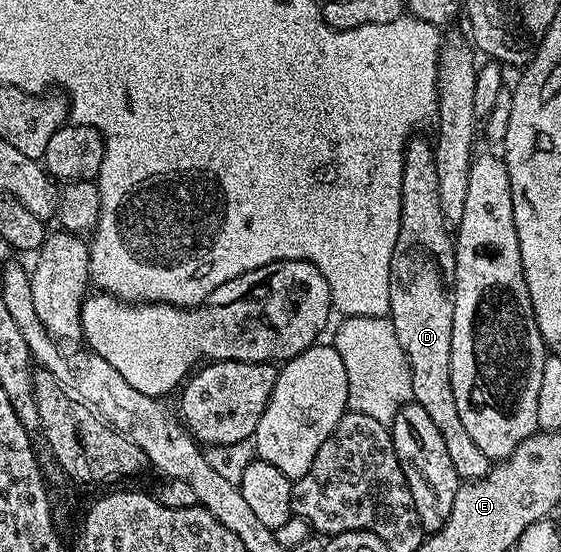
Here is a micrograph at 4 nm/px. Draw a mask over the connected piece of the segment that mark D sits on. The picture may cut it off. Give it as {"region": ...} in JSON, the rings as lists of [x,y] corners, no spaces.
{"region":[[[422,134],[411,135],[406,142],[404,150],[404,158],[402,159],[402,185],[400,186],[400,234],[396,234],[396,250],[392,250],[392,262],[390,263],[390,311],[388,319],[390,325],[396,330],[396,338],[400,342],[400,346],[404,350],[404,354],[408,358],[408,366],[410,367],[410,377],[412,378],[412,400],[413,403],[424,406],[424,410],[428,410],[428,415],[432,418],[432,422],[436,422],[436,430],[440,430],[440,438],[444,438],[444,446],[448,446],[448,455],[452,458],[452,467],[456,469],[459,481],[465,482],[468,480],[479,480],[485,476],[492,467],[492,461],[484,454],[484,450],[480,450],[480,446],[476,446],[476,442],[472,442],[472,438],[468,435],[468,430],[464,427],[464,421],[460,419],[460,414],[456,410],[456,398],[452,394],[452,314],[454,313],[454,279],[456,278],[456,262],[454,261],[454,242],[451,233],[448,231],[442,211],[440,210],[440,182],[436,174],[436,162],[434,161],[434,146],[433,143],[424,137],[418,136]]]}

